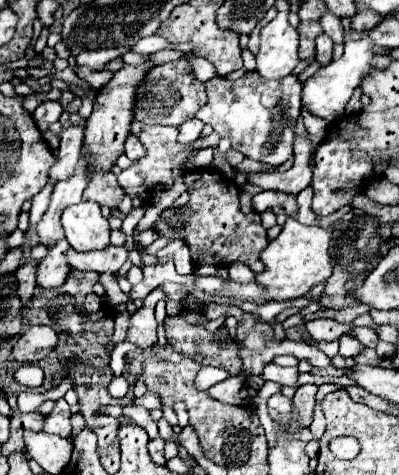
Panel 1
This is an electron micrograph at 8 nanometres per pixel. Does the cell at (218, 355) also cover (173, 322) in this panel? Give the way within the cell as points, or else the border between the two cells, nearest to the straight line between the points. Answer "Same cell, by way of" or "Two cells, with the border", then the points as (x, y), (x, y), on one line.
Same cell, by way of (196, 336)

